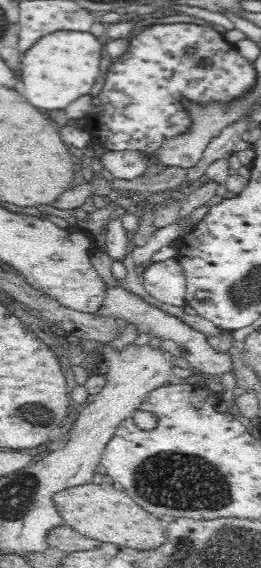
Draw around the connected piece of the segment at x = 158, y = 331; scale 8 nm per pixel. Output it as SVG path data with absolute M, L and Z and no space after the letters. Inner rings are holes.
M121 287L108 288L104 306L99 311L104 316L112 316L114 318L123 318L136 324L139 332L148 332L152 336L156 336L161 340L170 339L186 350L183 355L192 367L200 370L202 373L220 375L222 372L232 370L230 356L226 352L217 352L206 341L206 336L188 326L182 320L169 315L168 313L146 303L138 296L132 295L126 289Z

